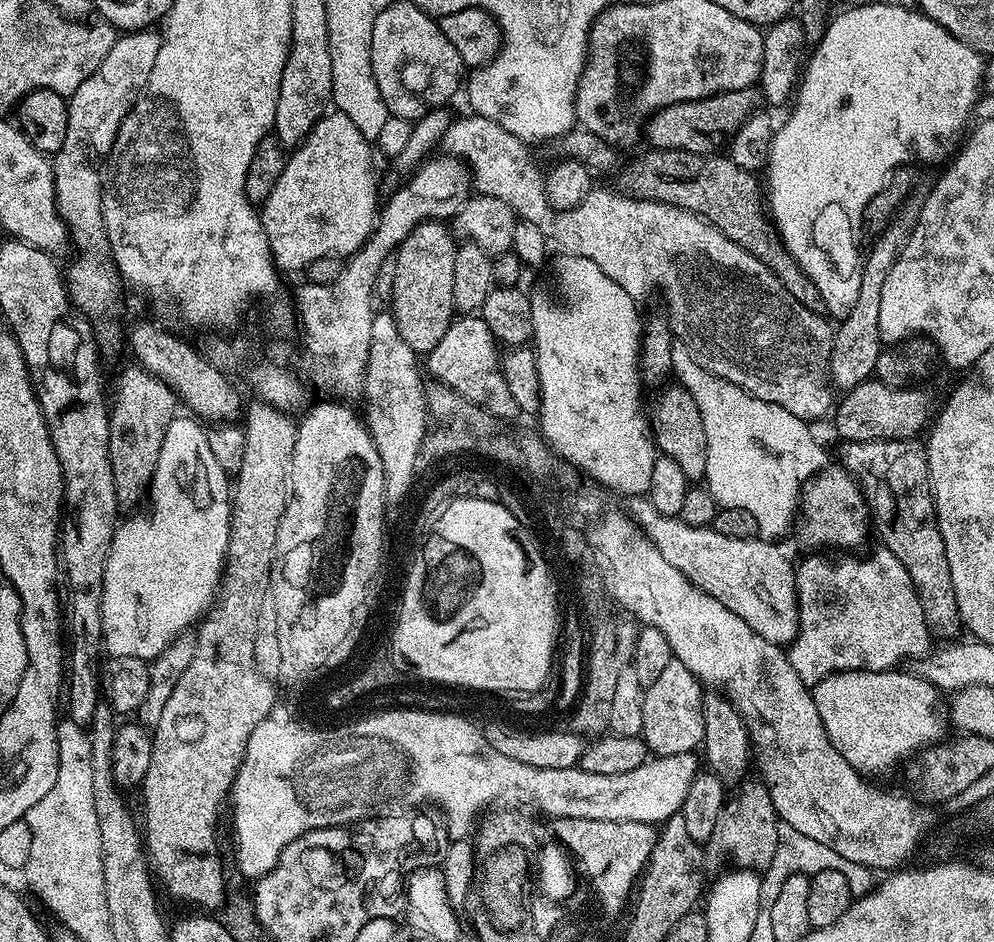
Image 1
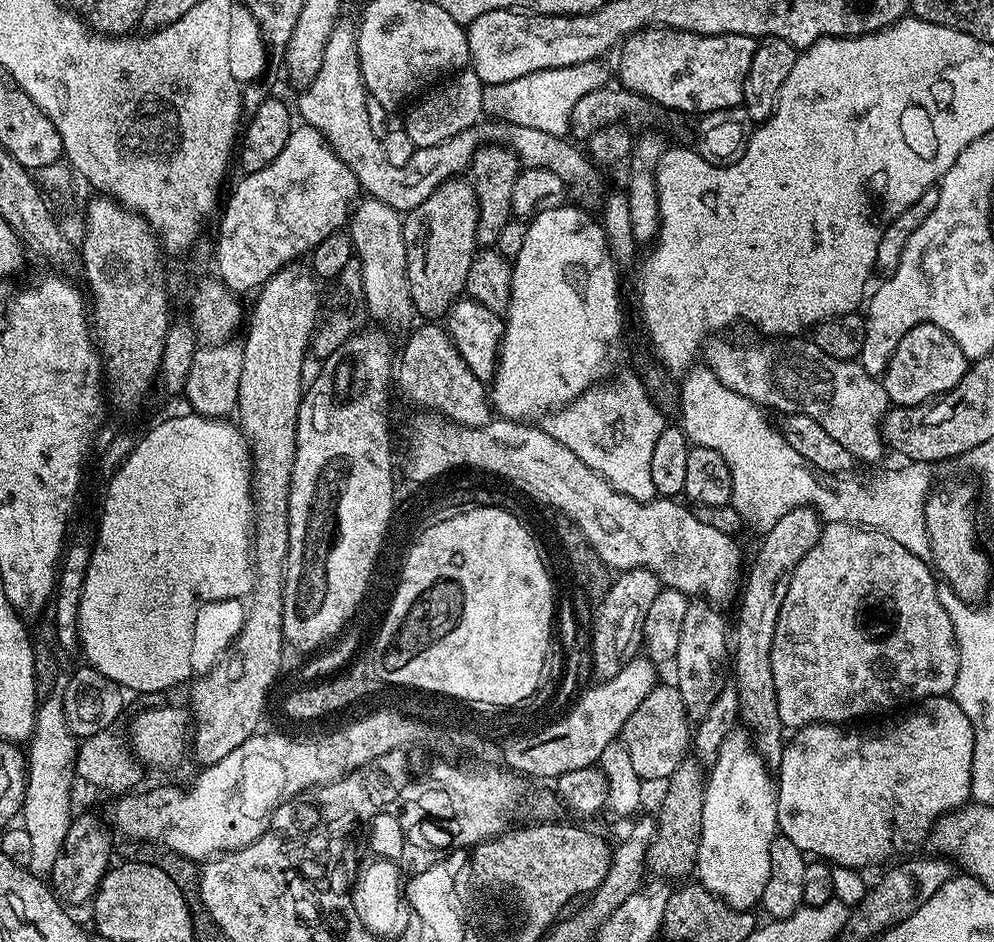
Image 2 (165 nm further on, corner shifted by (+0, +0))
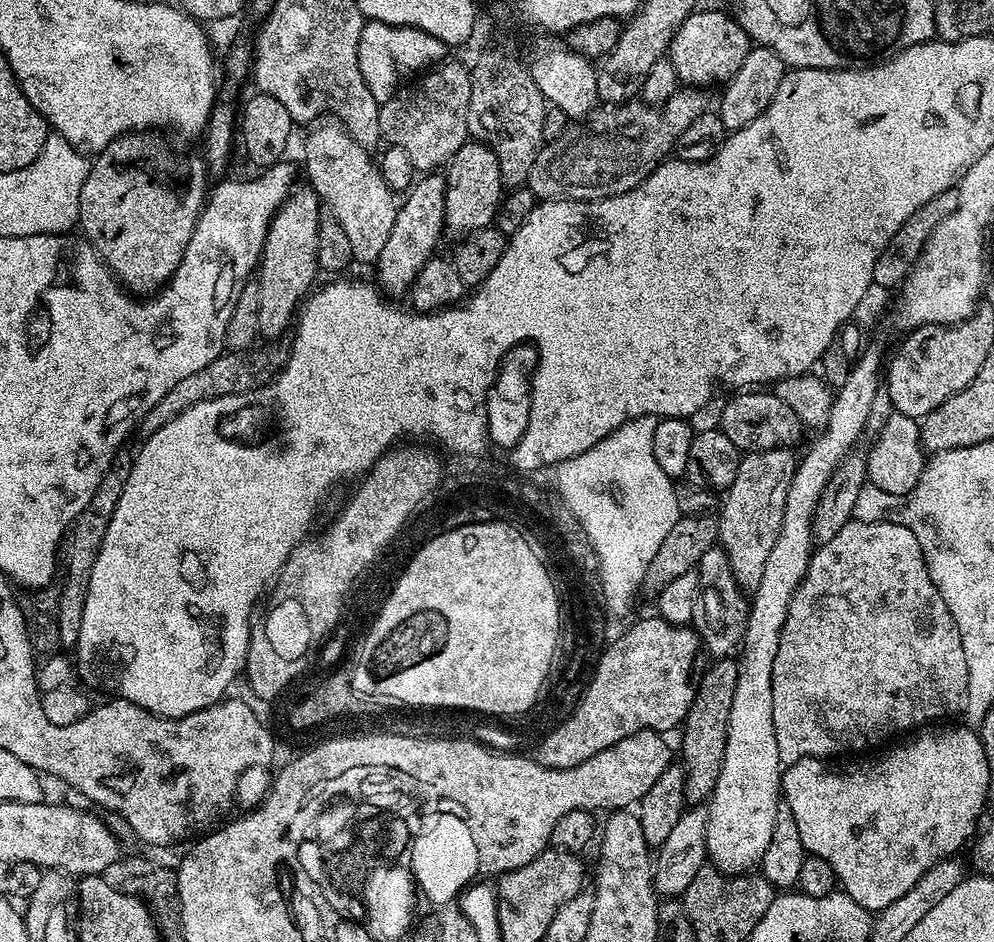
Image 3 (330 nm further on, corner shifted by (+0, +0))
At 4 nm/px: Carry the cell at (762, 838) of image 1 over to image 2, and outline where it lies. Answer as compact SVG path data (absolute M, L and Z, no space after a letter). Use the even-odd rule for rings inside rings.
M803 508L782 514L782 518L778 518L778 522L763 533L764 541L748 568L748 576L746 572L742 580L744 593L740 592L738 596L740 609L736 612L736 638L734 634L736 649L731 649L730 660L736 663L734 687L740 693L739 719L750 733L753 748L769 766L779 764L786 743L786 732L778 718L774 676L770 670L774 626L778 622L778 610L782 610L782 598L786 598L790 578L798 562L802 562L802 558L806 558L806 554L814 548L814 542L818 542L821 527L820 517Z

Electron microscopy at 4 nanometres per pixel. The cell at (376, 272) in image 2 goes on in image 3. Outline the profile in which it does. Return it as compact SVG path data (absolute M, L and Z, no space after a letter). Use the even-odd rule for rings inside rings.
M339 123L320 124L307 129L308 137L304 140L304 172L308 175L307 183L316 191L317 196L326 205L327 211L342 222L342 230L350 237L350 250L357 261L375 262L378 254L382 254L382 246L386 246L386 238L390 234L390 226L394 226L394 218L398 207L397 197L392 188L386 186L379 167L368 155L369 149L362 147Z

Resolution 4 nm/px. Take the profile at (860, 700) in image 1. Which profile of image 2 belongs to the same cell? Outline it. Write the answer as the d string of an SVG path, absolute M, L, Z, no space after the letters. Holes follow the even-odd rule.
M946 695L946 696L931 696L931 698L930 698L930 699L929 699L929 700L925 700L925 701L923 701L923 702L920 702L920 703L917 703L917 704L916 704L916 705L915 705L915 707L913 707L913 708L912 708L912 709L911 709L911 711L909 711L909 712L912 712L912 713L910 713L910 714L909 714L909 716L904 716L904 717L902 717L902 718L901 718L901 720L896 720L896 721L894 721L894 722L893 722L893 724L884 724L884 725L882 725L882 726L881 726L881 728L856 728L856 727L860 727L860 726L841 726L841 725L838 725L838 724L808 724L808 725L806 725L806 726L805 726L805 727L804 727L804 728L798 728L798 729L795 729L795 731L793 731L793 732L792 732L792 733L791 733L791 736L790 736L790 739L789 739L789 740L788 740L788 741L787 741L787 743L785 743L785 745L784 745L784 753L783 753L783 754L782 754L782 758L781 758L781 759L780 759L780 762L779 762L779 764L777 764L777 765L775 765L775 768L774 768L774 787L775 787L775 790L776 790L776 827L777 827L777 829L778 829L778 832L779 832L779 835L781 835L781 836L785 836L785 837L786 837L786 838L790 838L790 842L794 842L794 846L798 846L798 850L799 850L799 851L800 851L800 852L803 852L803 853L805 853L805 854L807 854L807 855L808 855L808 856L809 856L809 857L812 857L812 858L819 858L819 859L821 859L821 860L823 860L823 861L825 861L825 862L827 862L827 863L828 863L828 864L829 864L829 865L832 865L832 866L838 866L838 867L848 867L848 868L852 868L852 869L857 869L857 870L865 870L865 869L864 869L864 868L868 868L868 867L870 867L870 866L871 866L871 864L884 864L884 863L885 863L885 864L884 864L884 865L887 865L887 864L888 864L888 863L889 863L889 862L892 862L892 861L895 861L895 860L896 860L896 859L897 859L897 858L900 858L900 857L903 857L903 856L904 856L904 855L905 855L905 854L908 854L908 853L904 853L904 854L903 854L903 852L908 852L908 851L910 851L910 850L911 850L911 848L912 848L912 847L914 847L914 846L915 846L915 844L920 844L920 843L922 843L922 842L923 842L923 840L924 840L924 843L925 843L925 841L927 841L927 840L928 840L928 839L929 839L929 836L930 836L930 833L931 833L931 831L932 831L932 828L933 828L933 826L934 826L934 825L935 825L935 824L936 824L936 821L937 821L937 820L940 820L940 819L942 819L942 818L943 818L943 816L945 816L945 814L946 814L946 813L948 813L948 812L952 812L952 811L954 811L954 809L955 809L955 808L962 808L962 807L964 807L964 805L965 805L965 804L967 804L967 803L969 803L969 800L970 800L970 766L971 766L971 765L972 765L972 758L973 758L973 756L974 756L974 730L973 730L973 729L972 729L972 727L971 727L971 726L970 726L970 718L966 718L966 714L962 714L962 706L958 706L958 702L957 702L957 701L956 701L956 700L954 700L954 699L952 699L952 697L951 697L951 695Z

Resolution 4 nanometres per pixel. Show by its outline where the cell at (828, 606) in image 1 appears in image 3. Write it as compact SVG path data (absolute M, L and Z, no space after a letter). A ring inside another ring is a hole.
M853 518L846 526L842 526L842 530L838 530L838 534L834 534L834 538L830 538L830 542L819 545L813 551L806 574L802 578L794 598L790 598L790 608L786 614L786 622L782 626L778 654L774 654L774 670L772 671L774 738L778 738L780 759L785 765L789 765L807 756L836 758L832 756L840 756L843 752L864 754L867 753L864 752L867 748L877 747L876 749L879 749L901 734L908 734L921 726L943 721L940 720L943 716L959 713L964 706L967 681L966 654L962 650L962 634L958 634L958 626L954 626L954 618L950 614L950 610L946 610L946 602L942 602L942 594L938 594L938 590L930 578L922 554L922 546L918 546L916 535L910 530L906 530L906 526L898 526L889 520L886 522L862 522Z

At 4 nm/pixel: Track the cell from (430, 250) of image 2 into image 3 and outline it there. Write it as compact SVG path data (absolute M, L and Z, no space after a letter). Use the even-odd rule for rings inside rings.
M479 142L464 143L447 163L443 178L446 182L444 226L449 233L471 234L489 227L495 221L505 187L494 150Z

